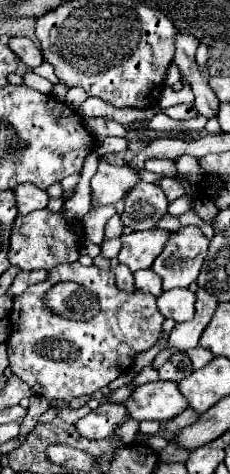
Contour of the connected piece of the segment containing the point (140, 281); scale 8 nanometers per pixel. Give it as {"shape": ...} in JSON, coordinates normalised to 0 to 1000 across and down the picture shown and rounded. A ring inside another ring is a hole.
{"shape":[[[626,568],[626,572],[591,572],[583,576],[591,589],[591,605],[626,618],[661,618],[670,627],[687,627],[713,610],[704,610],[704,589],[661,572],[661,568]]]}

